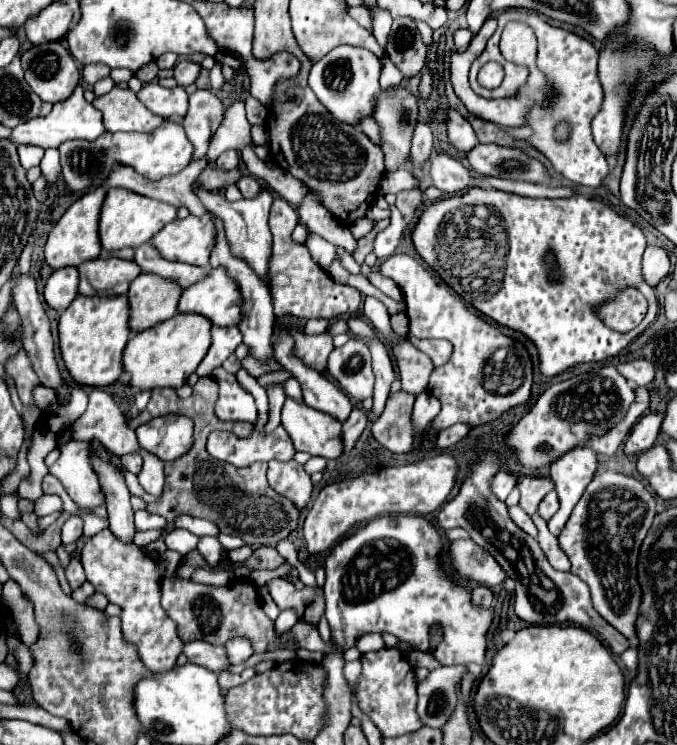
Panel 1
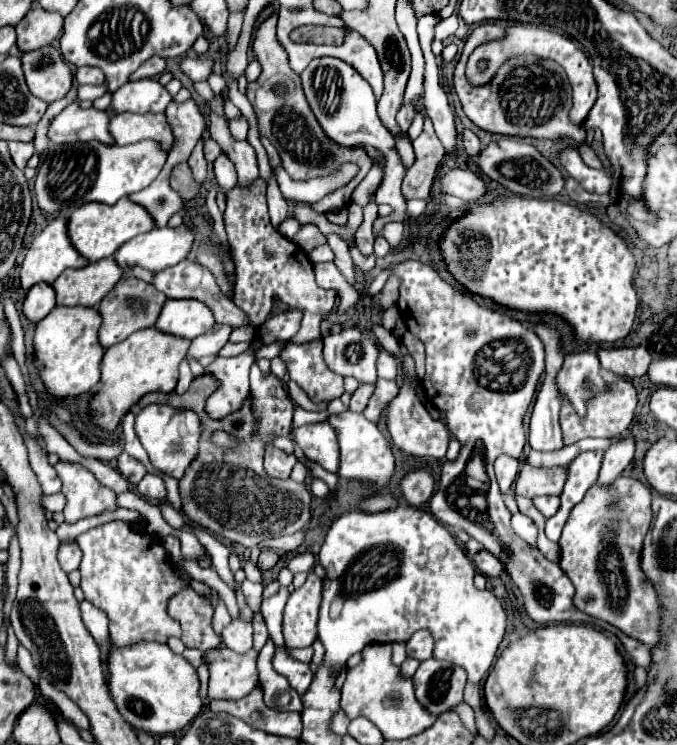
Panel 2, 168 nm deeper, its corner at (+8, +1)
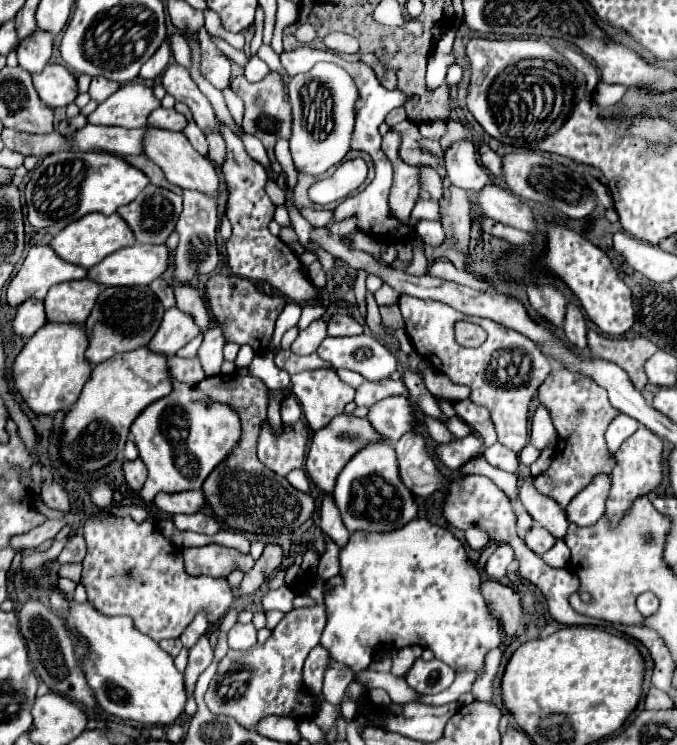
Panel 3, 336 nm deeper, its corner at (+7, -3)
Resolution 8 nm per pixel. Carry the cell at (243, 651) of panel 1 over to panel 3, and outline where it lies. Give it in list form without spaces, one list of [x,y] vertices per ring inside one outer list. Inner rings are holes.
[[[235,623],[231,627],[231,631],[227,633],[227,641],[229,641],[229,649],[249,649],[257,643],[257,629],[253,627],[253,623]]]

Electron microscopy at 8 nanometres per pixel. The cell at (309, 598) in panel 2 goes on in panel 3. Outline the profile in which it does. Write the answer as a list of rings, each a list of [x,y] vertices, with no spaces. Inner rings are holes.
[[[321,577],[309,579],[305,591],[315,605],[289,611],[263,645],[255,643],[245,651],[229,651],[219,661],[219,669],[205,693],[205,705],[209,711],[229,715],[245,727],[253,727],[265,715],[289,715],[295,719],[315,715],[319,703],[305,687],[301,687],[301,671],[309,651],[319,645],[321,631],[325,627],[325,581]]]

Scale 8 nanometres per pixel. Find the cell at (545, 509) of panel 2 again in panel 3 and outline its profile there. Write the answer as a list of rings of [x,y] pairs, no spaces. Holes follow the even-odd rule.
[[[527,477],[519,489],[519,499],[521,503],[525,505],[527,513],[541,525],[545,527],[553,537],[557,539],[563,539],[565,537],[565,531],[567,531],[567,515],[565,515],[565,509],[549,499],[547,495],[541,495],[533,483],[531,483],[531,477]]]

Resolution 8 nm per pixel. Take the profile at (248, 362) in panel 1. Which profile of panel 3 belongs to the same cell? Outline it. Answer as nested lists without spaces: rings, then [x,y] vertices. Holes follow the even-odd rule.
[[[279,351],[275,355],[275,365],[279,369],[287,371],[289,375],[295,375],[295,373],[301,373],[301,371],[307,371],[307,369],[317,369],[317,367],[329,369],[329,365],[323,363],[317,353],[307,355],[307,357],[299,357],[299,355],[291,353],[291,351]]]

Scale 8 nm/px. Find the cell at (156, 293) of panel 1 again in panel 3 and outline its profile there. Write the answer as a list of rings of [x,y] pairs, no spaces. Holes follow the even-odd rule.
[[[105,287],[89,319],[85,321],[85,329],[89,335],[89,349],[87,349],[89,363],[97,365],[107,361],[115,353],[145,347],[149,339],[157,333],[163,313],[165,309],[161,301],[149,287]]]

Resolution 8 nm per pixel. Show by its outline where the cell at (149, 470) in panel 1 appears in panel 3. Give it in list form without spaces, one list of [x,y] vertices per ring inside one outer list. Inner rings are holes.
[[[181,491],[181,493],[157,493],[153,503],[173,515],[173,513],[197,513],[205,507],[203,491]]]

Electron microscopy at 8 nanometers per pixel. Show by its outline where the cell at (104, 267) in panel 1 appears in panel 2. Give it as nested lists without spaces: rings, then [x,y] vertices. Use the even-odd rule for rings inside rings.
[[[100,259],[84,269],[68,269],[52,283],[56,305],[96,307],[122,275],[114,259]]]

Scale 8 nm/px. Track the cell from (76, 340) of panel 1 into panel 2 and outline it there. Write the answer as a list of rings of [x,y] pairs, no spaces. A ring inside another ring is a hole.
[[[54,307],[34,331],[34,365],[46,387],[46,393],[62,401],[88,393],[100,381],[100,361],[104,349],[98,343],[100,313],[92,307]]]

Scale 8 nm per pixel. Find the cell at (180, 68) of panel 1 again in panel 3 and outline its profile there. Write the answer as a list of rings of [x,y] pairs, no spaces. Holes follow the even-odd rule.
[[[205,27],[199,31],[199,43],[201,43],[201,63],[199,63],[201,75],[213,87],[225,89],[229,85],[229,77],[231,77],[231,63],[229,63],[229,59],[209,39],[209,33],[205,31]]]

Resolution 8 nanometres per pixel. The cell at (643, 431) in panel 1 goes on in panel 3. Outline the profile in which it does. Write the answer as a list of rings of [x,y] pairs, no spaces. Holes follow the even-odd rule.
[[[597,475],[585,491],[581,491],[573,503],[567,507],[567,517],[571,523],[589,527],[591,523],[597,523],[599,517],[605,513],[605,501],[609,497],[611,489],[611,477],[609,475]]]

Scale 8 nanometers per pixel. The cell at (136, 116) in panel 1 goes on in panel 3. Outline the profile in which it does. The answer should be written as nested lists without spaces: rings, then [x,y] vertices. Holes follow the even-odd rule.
[[[145,125],[145,137],[143,137],[143,155],[149,157],[151,161],[155,161],[165,177],[183,187],[183,189],[201,189],[207,191],[209,195],[217,195],[217,187],[219,187],[219,175],[215,165],[207,159],[201,157],[197,151],[193,151],[189,139],[183,133],[175,133],[175,131],[167,131],[167,129],[159,129],[159,127],[147,127]]]

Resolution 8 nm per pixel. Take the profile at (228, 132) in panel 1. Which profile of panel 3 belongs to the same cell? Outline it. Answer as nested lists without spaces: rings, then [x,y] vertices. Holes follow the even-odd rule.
[[[185,189],[183,191],[183,213],[177,221],[177,233],[179,233],[179,245],[175,249],[175,281],[193,281],[199,275],[209,275],[219,261],[217,243],[215,243],[215,231],[217,231],[217,203],[213,195],[207,195],[203,191]]]

